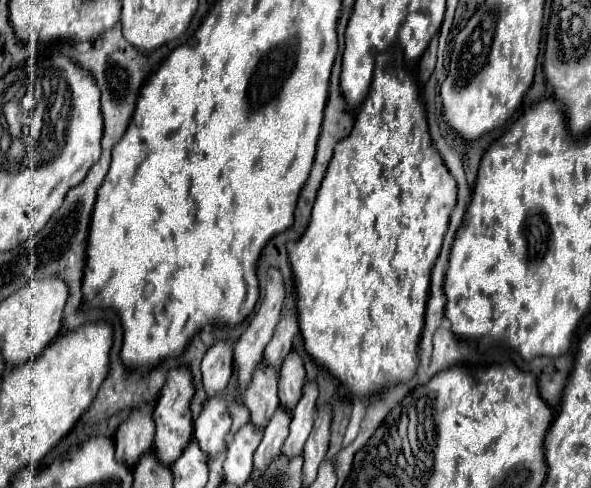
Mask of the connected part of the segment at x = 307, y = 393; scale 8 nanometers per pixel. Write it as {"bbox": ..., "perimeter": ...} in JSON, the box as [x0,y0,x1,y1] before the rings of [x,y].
{"bbox":[282,381,318,459],"perimeter":[[[306,381],[302,389],[302,399],[292,409],[292,423],[290,423],[290,435],[284,441],[282,453],[292,459],[296,455],[302,455],[304,443],[312,431],[314,415],[316,415],[316,399],[318,399],[318,385],[316,381]]]}

